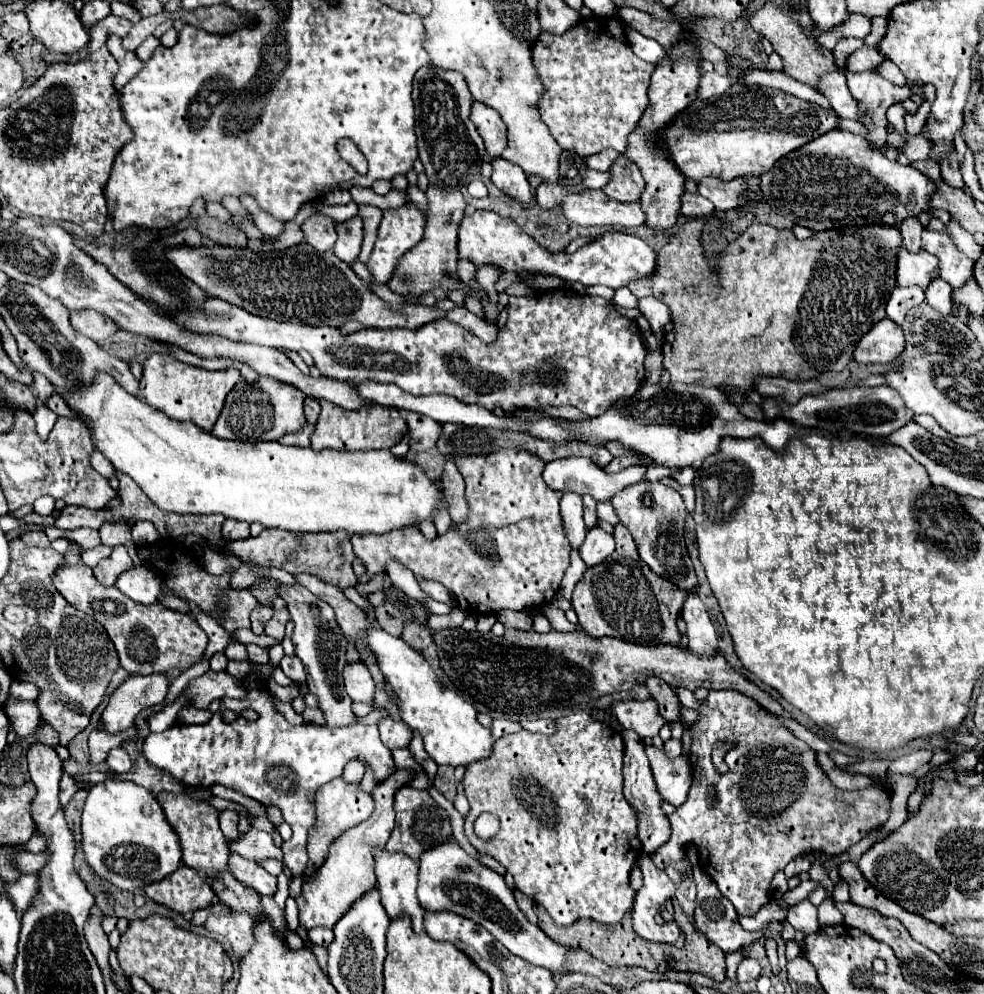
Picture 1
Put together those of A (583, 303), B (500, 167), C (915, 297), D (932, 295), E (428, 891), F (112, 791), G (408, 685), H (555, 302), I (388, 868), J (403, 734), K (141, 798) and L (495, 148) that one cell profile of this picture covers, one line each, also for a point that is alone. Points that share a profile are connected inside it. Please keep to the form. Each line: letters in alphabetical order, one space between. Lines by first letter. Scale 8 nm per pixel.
A H
B
C
D
E
F K
G
I
J
L

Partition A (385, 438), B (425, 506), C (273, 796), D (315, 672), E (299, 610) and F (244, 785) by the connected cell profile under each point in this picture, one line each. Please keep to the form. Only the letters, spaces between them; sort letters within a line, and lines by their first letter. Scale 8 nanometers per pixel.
A
B
C F
D E

